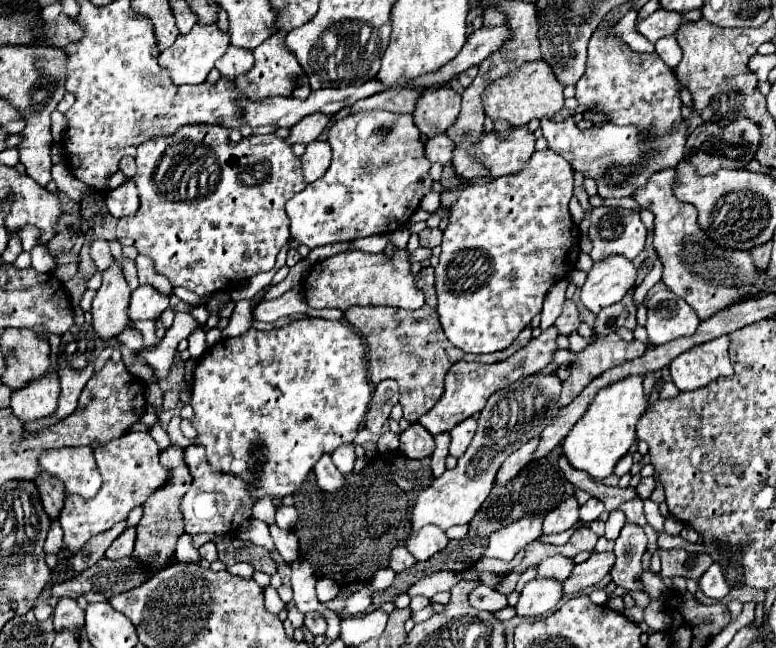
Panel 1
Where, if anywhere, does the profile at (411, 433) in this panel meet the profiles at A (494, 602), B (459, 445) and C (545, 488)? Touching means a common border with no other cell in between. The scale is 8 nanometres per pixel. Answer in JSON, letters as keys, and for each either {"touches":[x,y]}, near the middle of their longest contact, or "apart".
{"A":"apart","B":"apart","C":"apart"}

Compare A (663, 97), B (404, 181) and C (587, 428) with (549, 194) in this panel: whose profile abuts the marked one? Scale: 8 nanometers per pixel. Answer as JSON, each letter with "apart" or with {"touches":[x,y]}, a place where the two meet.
{"A":"apart","B":"apart","C":"apart"}

